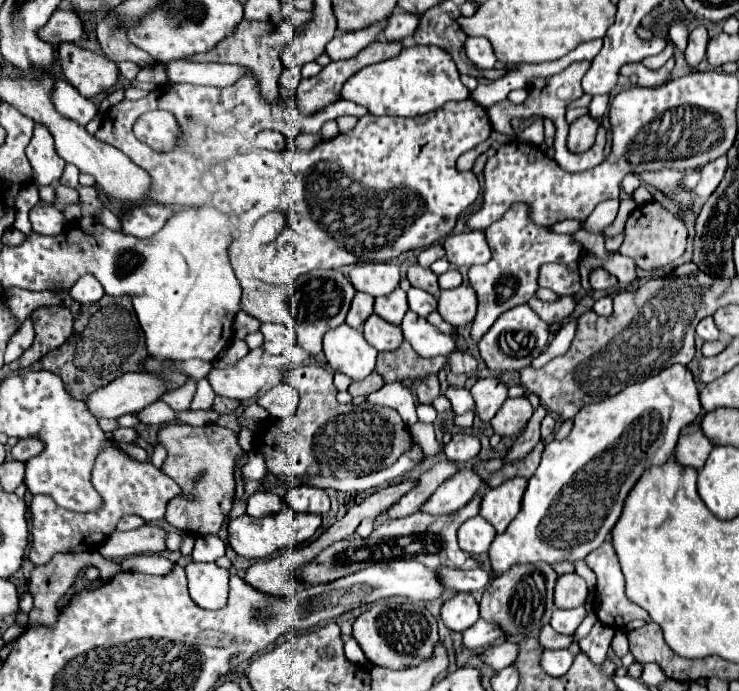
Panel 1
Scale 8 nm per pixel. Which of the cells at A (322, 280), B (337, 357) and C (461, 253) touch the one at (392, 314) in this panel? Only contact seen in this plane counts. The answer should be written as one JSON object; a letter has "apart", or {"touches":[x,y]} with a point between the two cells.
{"A":"apart","B":"apart","C":"apart"}

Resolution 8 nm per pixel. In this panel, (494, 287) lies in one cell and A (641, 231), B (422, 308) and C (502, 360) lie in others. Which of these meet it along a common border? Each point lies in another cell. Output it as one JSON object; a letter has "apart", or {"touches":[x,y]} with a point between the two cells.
{"A":"apart","B":"apart","C":{"touches":[498,318]}}

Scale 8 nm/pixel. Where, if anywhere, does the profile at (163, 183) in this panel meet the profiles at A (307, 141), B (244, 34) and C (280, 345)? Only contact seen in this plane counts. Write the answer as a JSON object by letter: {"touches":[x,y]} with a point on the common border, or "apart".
{"A":{"touches":[302,132]},"B":{"touches":[260,87]},"C":"apart"}

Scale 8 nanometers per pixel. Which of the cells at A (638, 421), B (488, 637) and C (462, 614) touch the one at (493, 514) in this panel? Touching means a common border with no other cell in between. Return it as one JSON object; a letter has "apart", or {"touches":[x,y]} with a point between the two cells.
{"A":{"touches":[518,511]},"B":"apart","C":"apart"}

